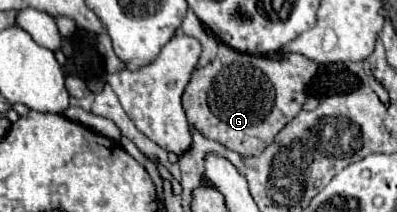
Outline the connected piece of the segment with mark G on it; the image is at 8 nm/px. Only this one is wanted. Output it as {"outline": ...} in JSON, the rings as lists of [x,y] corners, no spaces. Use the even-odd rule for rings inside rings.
{"outline":[[[219,44],[217,58],[191,74],[191,80],[183,92],[183,110],[191,128],[195,128],[205,138],[215,140],[227,146],[229,150],[239,152],[241,156],[261,154],[261,150],[265,150],[265,146],[273,142],[275,134],[301,112],[305,100],[309,98],[309,84],[315,74],[317,64],[301,54],[285,52],[281,58],[267,58],[241,54],[225,44]]]}

